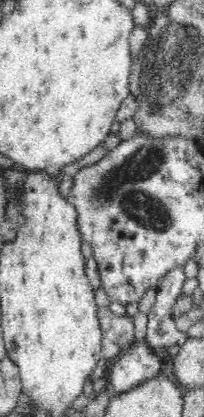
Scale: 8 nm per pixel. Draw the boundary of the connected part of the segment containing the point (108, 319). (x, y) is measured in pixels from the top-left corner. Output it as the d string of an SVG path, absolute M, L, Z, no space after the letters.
M104 306L97 308L97 320L101 329L101 356L114 360L135 338L134 318L114 316Z

